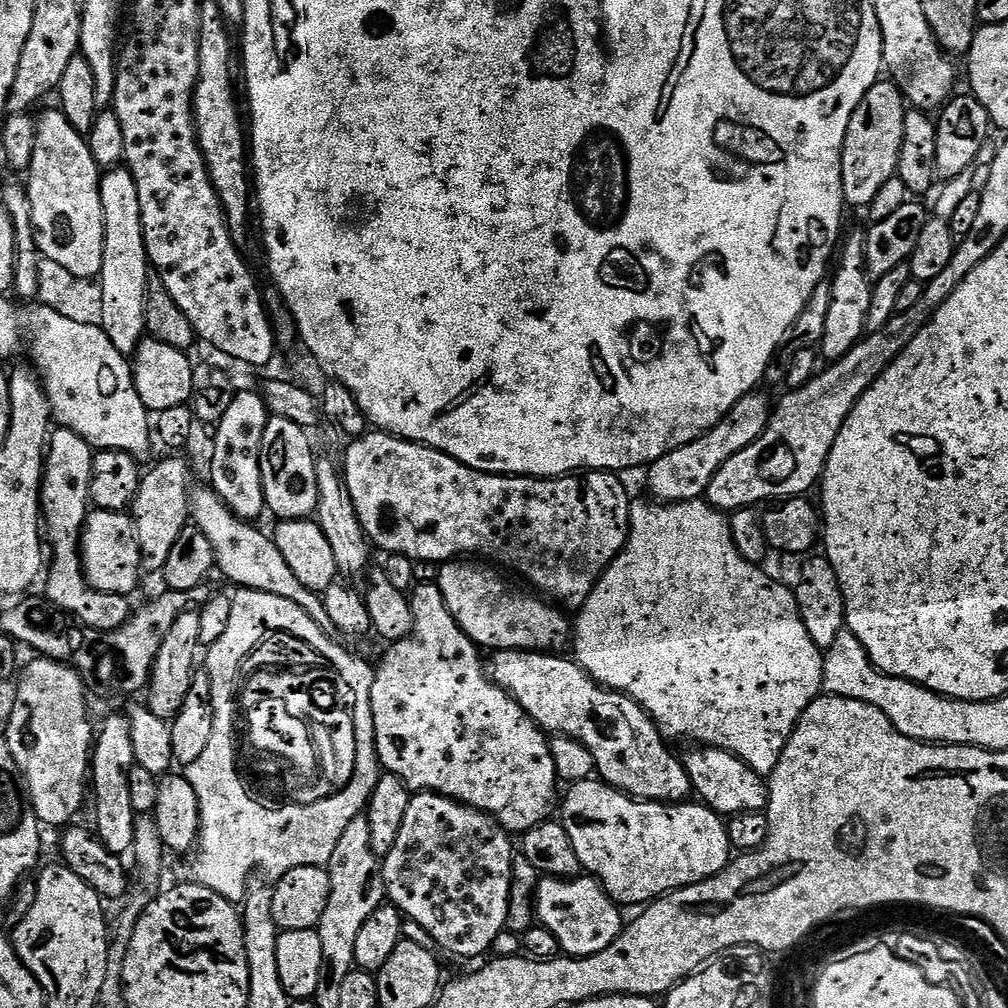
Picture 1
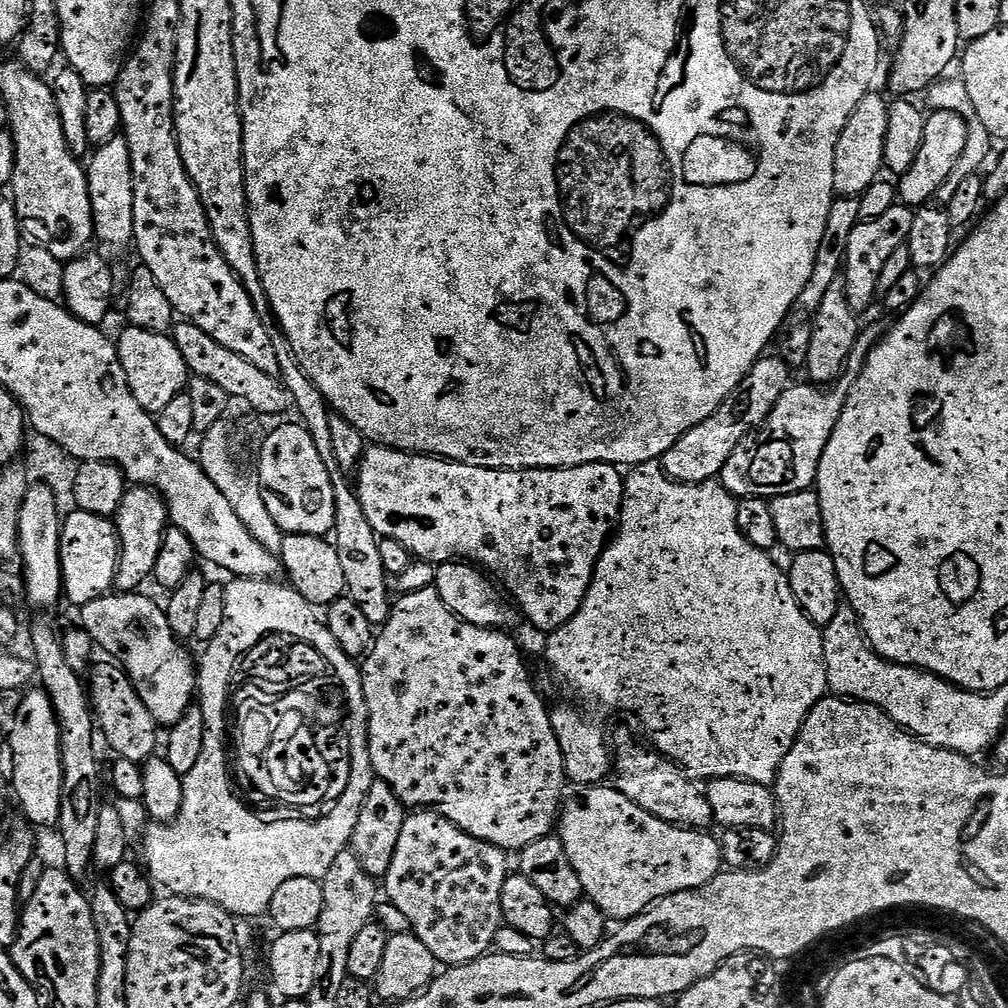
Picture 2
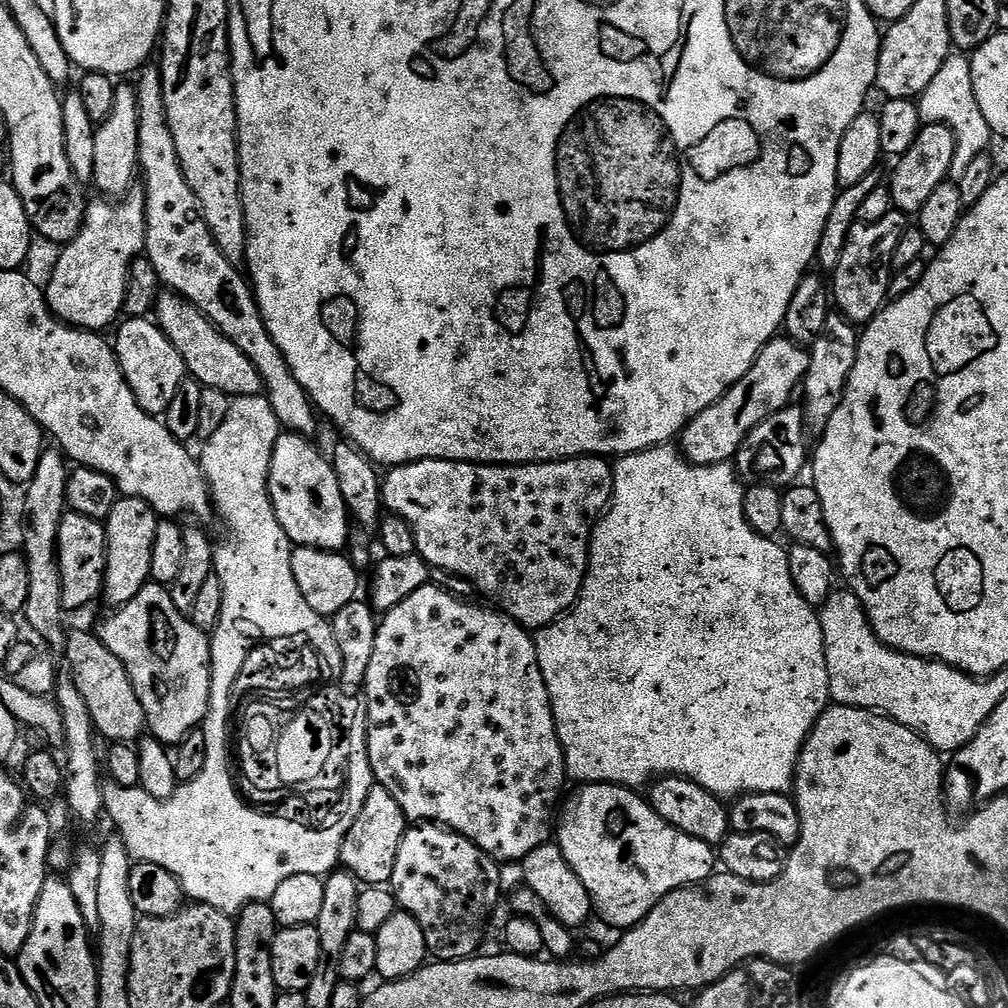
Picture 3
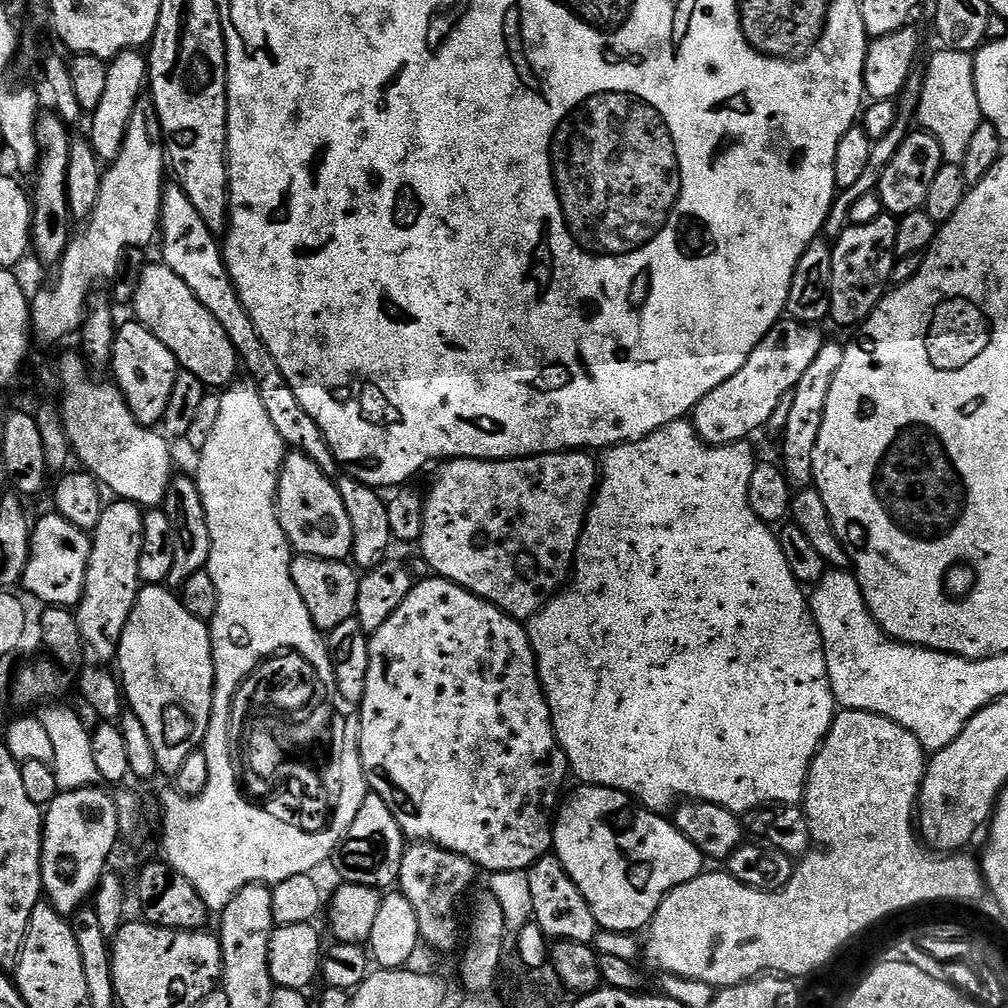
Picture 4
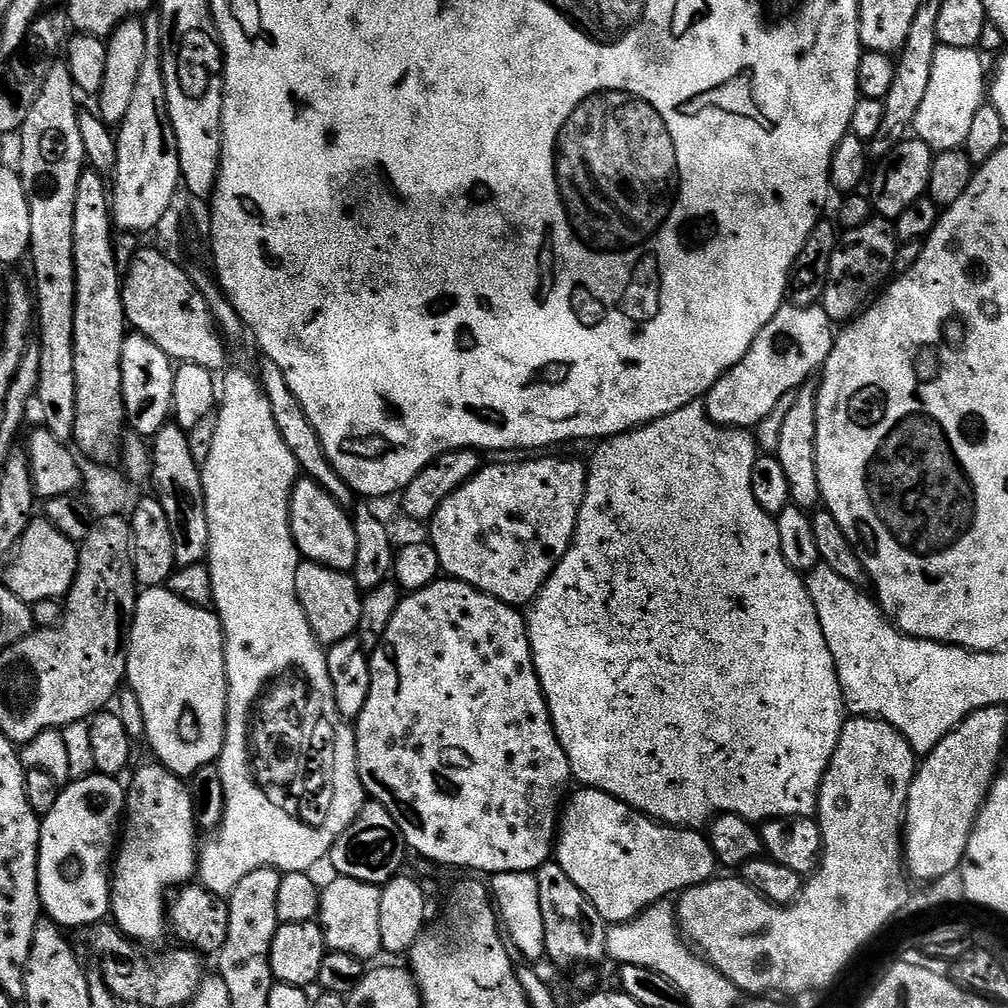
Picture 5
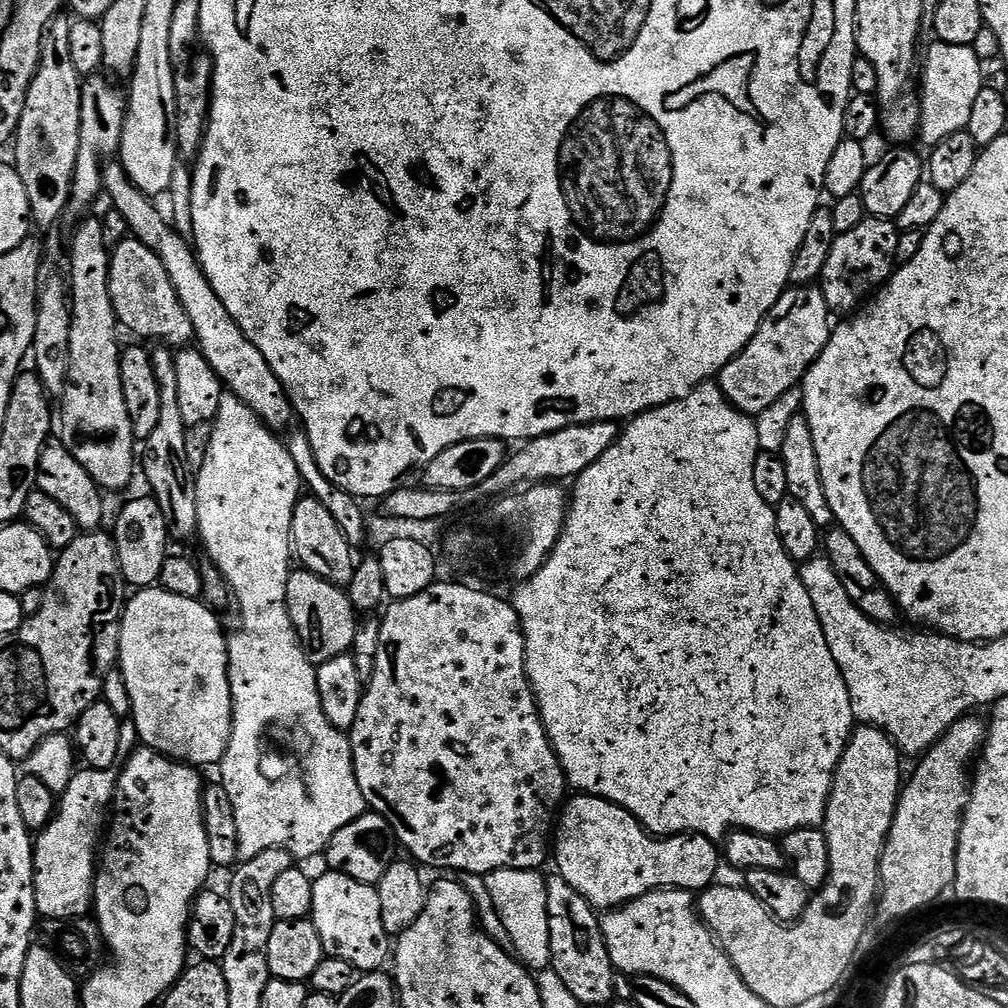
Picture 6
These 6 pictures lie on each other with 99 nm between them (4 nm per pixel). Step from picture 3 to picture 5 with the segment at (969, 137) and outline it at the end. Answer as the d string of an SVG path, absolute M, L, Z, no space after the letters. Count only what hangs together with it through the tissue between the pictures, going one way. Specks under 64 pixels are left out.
M939 45L934 54L929 87L915 114L913 133L937 152L957 151L969 136L971 121L984 103L986 72L977 49Z

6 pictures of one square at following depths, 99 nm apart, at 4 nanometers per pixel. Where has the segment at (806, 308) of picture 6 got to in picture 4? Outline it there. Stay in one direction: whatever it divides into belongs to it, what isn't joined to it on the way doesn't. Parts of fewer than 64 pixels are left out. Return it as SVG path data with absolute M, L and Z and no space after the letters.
M791 318L781 319L754 346L746 366L738 370L722 386L710 390L702 402L690 413L696 433L706 444L738 444L747 441L748 436L763 429L768 419L777 409L782 398L798 386L802 374L810 367L810 362L818 358L818 350L826 343L826 336L820 333L819 327L810 324L799 324Z

